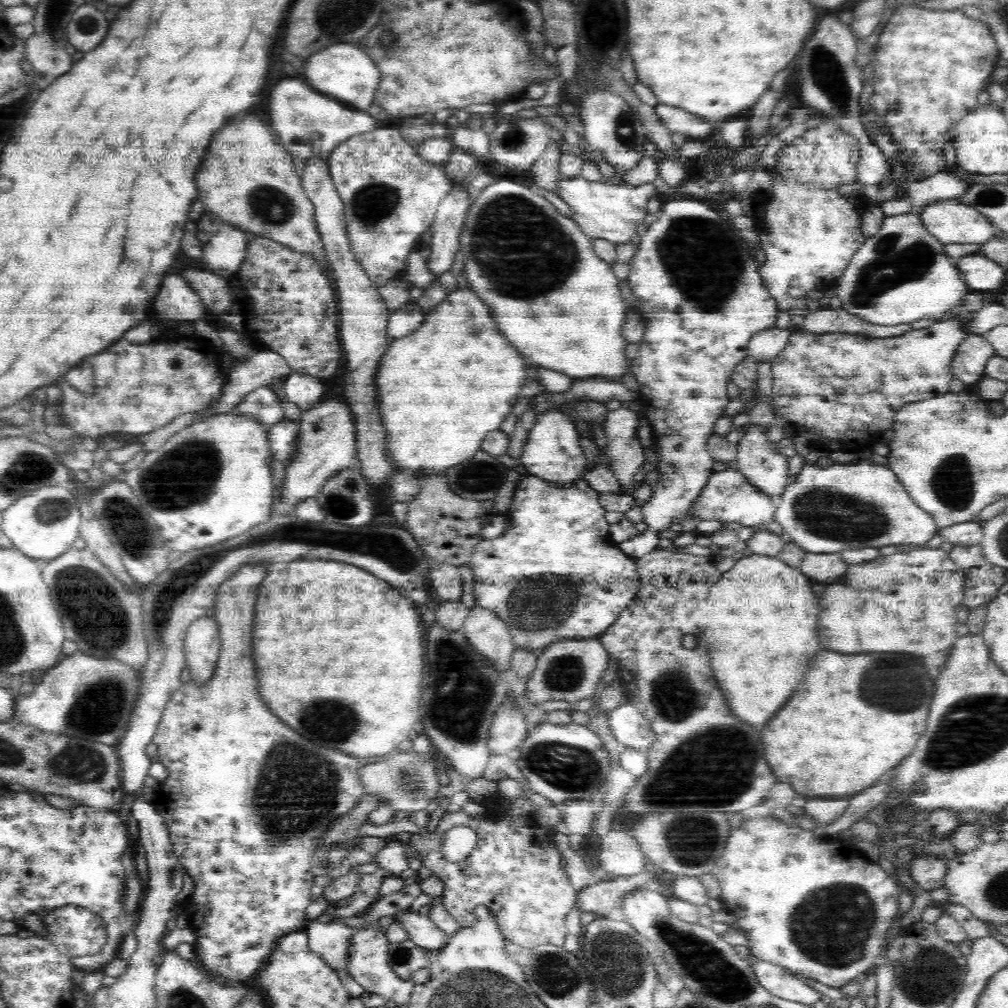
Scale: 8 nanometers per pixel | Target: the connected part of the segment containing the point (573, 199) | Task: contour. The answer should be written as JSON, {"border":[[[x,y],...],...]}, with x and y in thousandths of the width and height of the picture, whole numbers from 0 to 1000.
{"border":[[[573,175],[556,179],[552,191],[565,204],[569,210],[567,216],[586,237],[596,236],[609,242],[619,242],[636,231],[639,215],[643,212],[643,198],[651,194],[651,186],[647,181],[637,185],[617,184],[617,181],[606,184],[599,179],[585,181]]]}

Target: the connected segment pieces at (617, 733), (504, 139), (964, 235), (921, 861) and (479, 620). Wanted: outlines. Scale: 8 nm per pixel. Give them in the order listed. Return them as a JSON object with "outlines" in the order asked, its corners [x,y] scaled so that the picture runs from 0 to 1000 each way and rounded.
{"outlines":[[[[625,694],[608,702],[602,710],[602,716],[611,735],[619,740],[642,746],[651,735],[645,717]]],[[[516,117],[491,125],[484,133],[484,158],[501,163],[506,168],[526,169],[546,143],[542,117]]],[[[950,196],[921,201],[912,212],[923,232],[937,242],[970,241],[986,235],[986,223],[976,212]]],[[[912,847],[901,857],[903,869],[911,874],[915,884],[925,884],[927,881],[937,879],[937,871],[940,865],[940,852],[923,850],[923,848]]],[[[472,600],[465,606],[458,626],[464,632],[466,640],[478,652],[482,652],[490,664],[502,668],[506,665],[512,638],[506,632],[502,618],[494,610]]]]}

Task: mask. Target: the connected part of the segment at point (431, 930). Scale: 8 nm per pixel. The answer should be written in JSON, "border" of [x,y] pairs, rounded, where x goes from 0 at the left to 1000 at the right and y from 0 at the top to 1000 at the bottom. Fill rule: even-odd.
{"border":[[[404,902],[392,908],[390,912],[405,925],[406,935],[431,946],[446,934],[446,928],[442,928],[431,917],[431,914],[427,913],[425,909],[419,909],[416,905]]]}

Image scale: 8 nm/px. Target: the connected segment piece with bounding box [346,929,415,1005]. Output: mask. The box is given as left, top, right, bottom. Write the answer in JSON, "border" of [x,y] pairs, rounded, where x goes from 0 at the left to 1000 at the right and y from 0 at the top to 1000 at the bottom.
{"border":[[[375,922],[357,923],[351,927],[347,942],[345,942],[345,956],[343,963],[362,983],[379,988],[382,992],[389,992],[394,997],[405,997],[409,990],[411,975],[403,974],[385,958],[385,941],[388,936],[381,924]]]}

